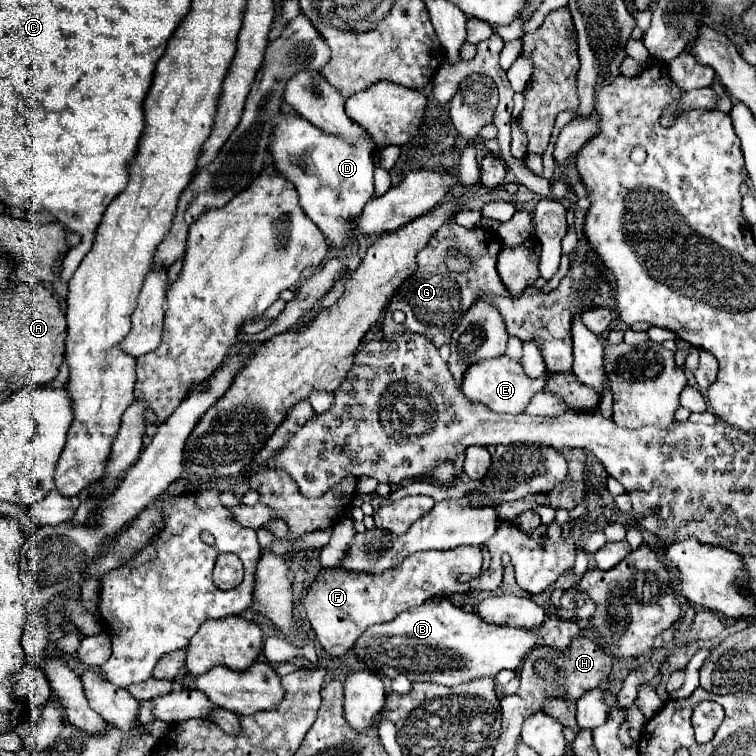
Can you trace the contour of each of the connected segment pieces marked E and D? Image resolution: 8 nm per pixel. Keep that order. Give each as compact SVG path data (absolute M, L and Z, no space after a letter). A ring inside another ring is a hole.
M500 355L500 357L494 357L494 359L484 359L484 361L472 363L464 371L464 381L462 381L460 387L462 387L466 397L470 397L472 401L488 405L496 413L514 413L514 415L518 415L526 409L528 401L538 391L542 391L544 385L546 383L538 383L536 379L530 379L524 373L520 361L514 361L508 355Z
M280 109L274 117L268 151L276 171L296 187L302 211L320 227L332 245L346 245L346 241L354 237L348 221L358 217L364 203L374 197L376 145L372 137L364 133L364 137L352 145L344 141L344 137L332 137L332 133L316 129L316 125L304 121L304 117Z

